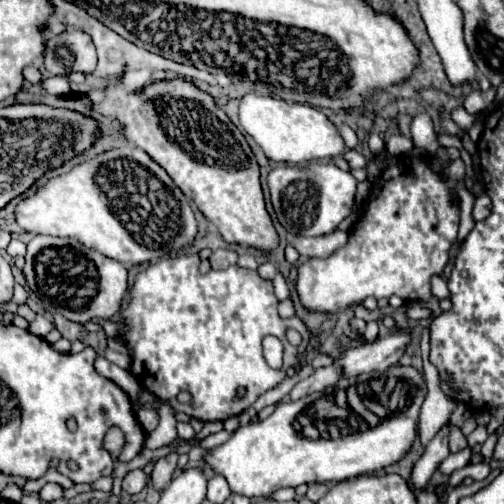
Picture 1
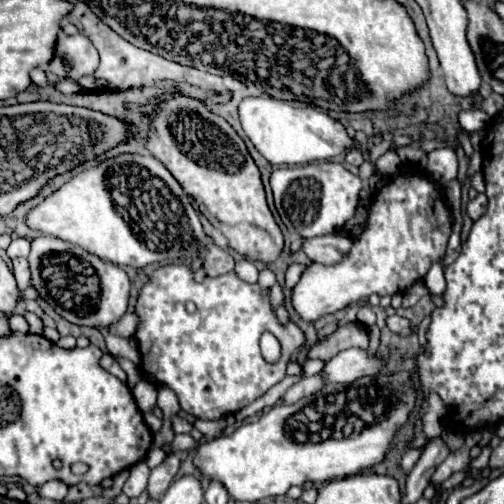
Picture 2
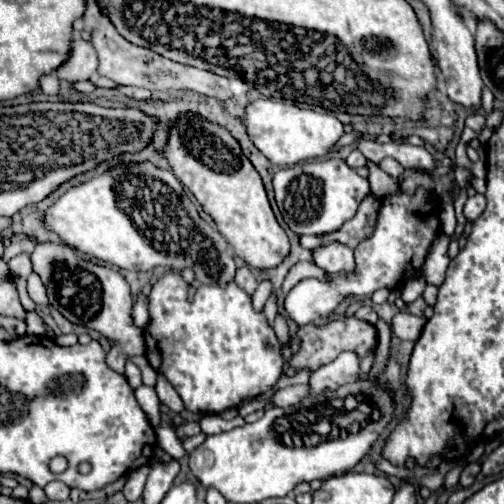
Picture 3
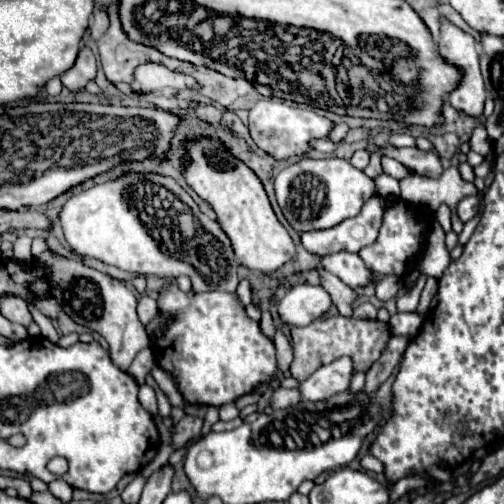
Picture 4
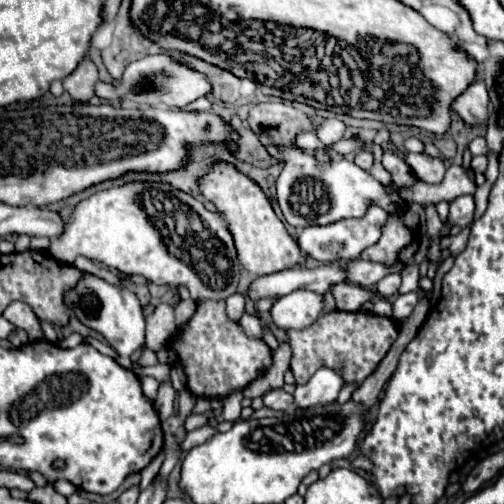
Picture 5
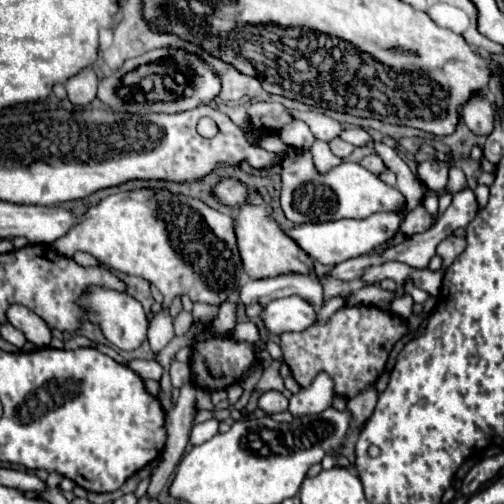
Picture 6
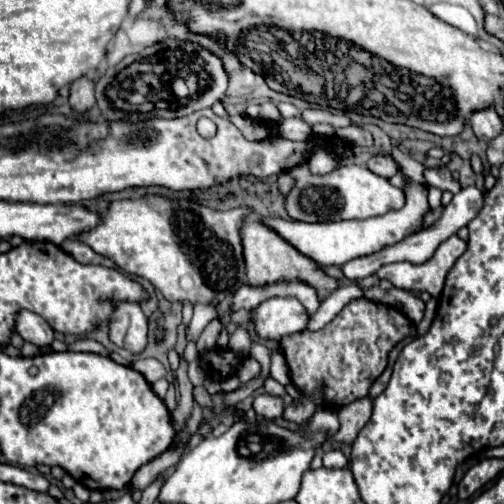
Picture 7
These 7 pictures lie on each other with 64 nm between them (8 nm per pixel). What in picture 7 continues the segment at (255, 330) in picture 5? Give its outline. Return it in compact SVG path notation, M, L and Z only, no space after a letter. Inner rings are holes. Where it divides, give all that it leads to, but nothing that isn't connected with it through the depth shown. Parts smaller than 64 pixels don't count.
M238 326L238 328L234 330L234 336L230 336L230 350L248 356L248 354L250 354L250 344L252 344L250 332L248 332L246 328Z

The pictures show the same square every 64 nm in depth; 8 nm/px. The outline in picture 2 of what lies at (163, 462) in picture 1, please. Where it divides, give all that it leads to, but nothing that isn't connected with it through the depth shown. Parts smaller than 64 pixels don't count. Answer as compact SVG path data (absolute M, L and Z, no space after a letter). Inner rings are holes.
M168 454L162 464L158 464L152 472L150 472L150 480L148 480L148 494L152 498L160 498L166 488L170 486L170 482L174 480L176 472L180 468L180 458L176 454Z

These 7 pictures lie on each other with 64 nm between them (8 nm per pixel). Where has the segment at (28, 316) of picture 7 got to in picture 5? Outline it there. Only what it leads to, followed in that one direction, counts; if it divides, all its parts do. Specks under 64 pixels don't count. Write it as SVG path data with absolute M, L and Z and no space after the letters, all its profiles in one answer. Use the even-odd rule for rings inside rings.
M12 302L6 306L4 310L4 318L8 322L12 322L18 328L24 328L28 332L30 340L42 340L44 334L40 330L40 322L36 318L36 314L32 312L32 308L28 308L28 304L24 302Z

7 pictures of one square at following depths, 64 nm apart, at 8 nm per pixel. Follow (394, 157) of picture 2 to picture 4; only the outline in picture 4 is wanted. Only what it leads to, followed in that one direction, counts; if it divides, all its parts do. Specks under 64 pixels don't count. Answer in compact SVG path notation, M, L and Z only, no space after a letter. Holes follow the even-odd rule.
M382 158L382 170L386 172L386 174L390 174L392 178L404 178L406 174L408 174L408 168L404 168L398 160L394 160L394 158Z

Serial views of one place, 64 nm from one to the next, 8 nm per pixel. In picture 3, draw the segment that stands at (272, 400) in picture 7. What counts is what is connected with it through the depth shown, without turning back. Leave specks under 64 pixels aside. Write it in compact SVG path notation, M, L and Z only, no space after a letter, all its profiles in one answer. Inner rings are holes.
M294 384L294 386L288 386L288 388L282 388L274 394L274 404L280 406L280 408L286 408L286 406L292 406L292 404L298 404L302 398L310 396L310 388L308 384Z

